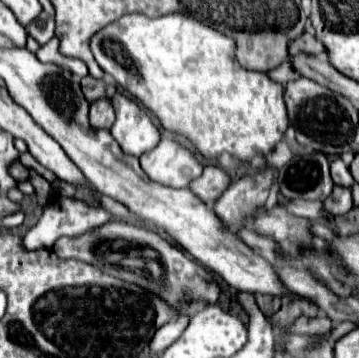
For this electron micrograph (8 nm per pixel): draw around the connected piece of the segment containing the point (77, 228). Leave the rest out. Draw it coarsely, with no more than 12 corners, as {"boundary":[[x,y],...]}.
{"boundary":[[54,196],[26,232],[26,250],[78,238],[114,216],[76,198]]}

